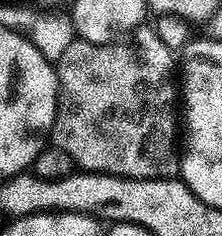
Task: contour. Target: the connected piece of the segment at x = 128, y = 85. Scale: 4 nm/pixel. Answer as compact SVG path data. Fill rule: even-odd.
M138 27L128 34L127 39L118 39L107 45L75 39L63 55L55 62L57 71L57 110L51 130L51 141L56 148L71 155L74 166L87 173L106 173L112 177L130 177L131 179L155 179L167 181L176 178L179 173L179 113L173 110L179 101L179 85L175 80L175 53L155 35L152 27Z

